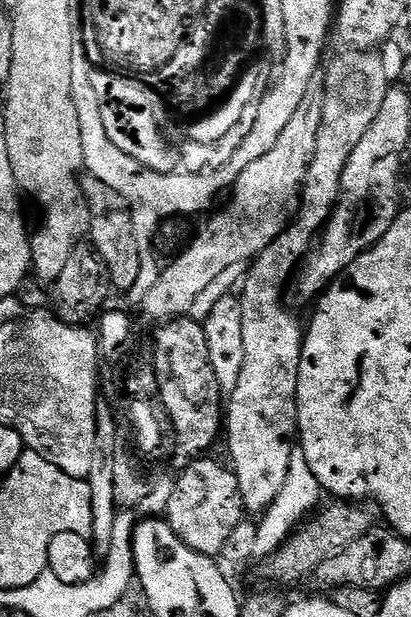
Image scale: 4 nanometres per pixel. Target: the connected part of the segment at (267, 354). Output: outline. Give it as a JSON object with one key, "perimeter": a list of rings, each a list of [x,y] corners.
{"perimeter":[[[344,50],[341,53],[341,56],[336,56],[329,62],[328,69],[326,69],[326,64],[322,72],[324,96],[322,95],[320,106],[316,149],[312,154],[311,162],[308,163],[308,172],[304,175],[302,191],[298,196],[298,207],[295,209],[296,221],[293,224],[291,221],[284,231],[278,234],[278,238],[274,238],[273,244],[266,246],[266,250],[259,252],[251,261],[238,292],[238,299],[242,306],[244,361],[236,384],[230,390],[229,396],[232,397],[229,400],[227,397],[226,400],[226,436],[228,432],[228,452],[232,455],[230,467],[236,473],[240,483],[244,511],[248,514],[252,512],[263,514],[274,502],[274,498],[278,498],[288,477],[290,462],[294,459],[294,441],[298,436],[296,395],[298,394],[298,366],[302,358],[305,329],[302,327],[302,320],[300,324],[299,318],[290,309],[284,308],[284,287],[287,286],[291,276],[293,279],[294,273],[301,267],[302,261],[312,251],[318,237],[323,233],[325,225],[332,216],[332,209],[335,208],[336,201],[340,197],[342,170],[354,146],[358,146],[358,138],[362,138],[362,134],[366,134],[366,130],[370,128],[370,122],[374,122],[374,117],[382,106],[382,98],[386,96],[390,87],[389,69],[384,68],[381,57],[375,51]]]}

